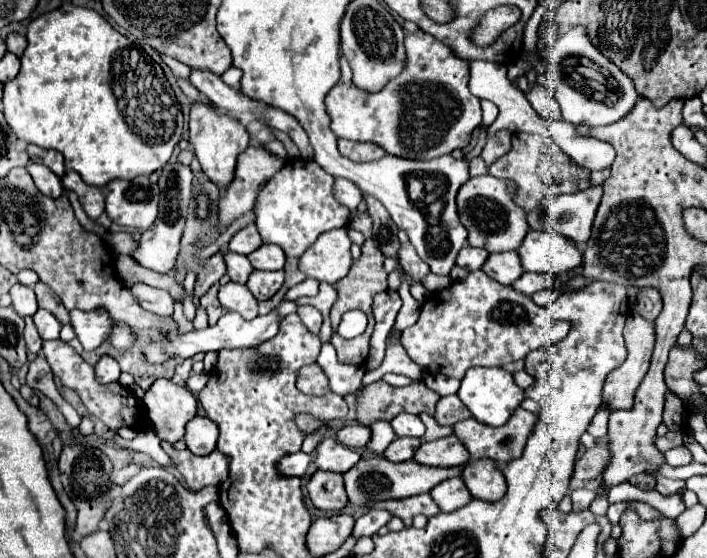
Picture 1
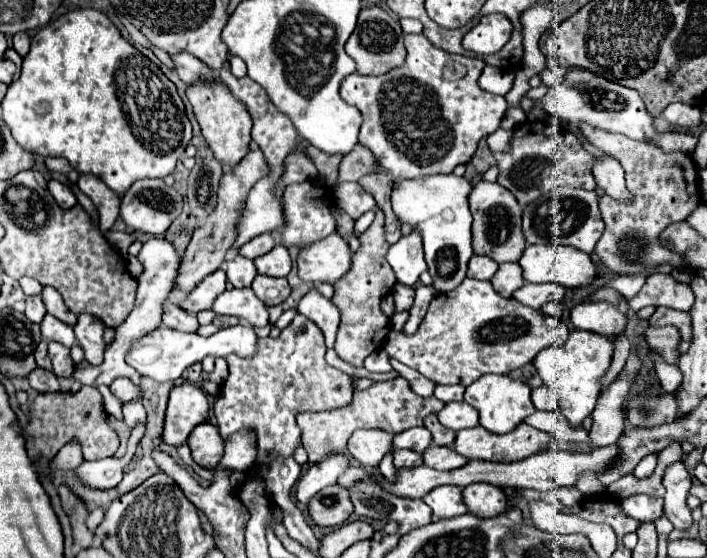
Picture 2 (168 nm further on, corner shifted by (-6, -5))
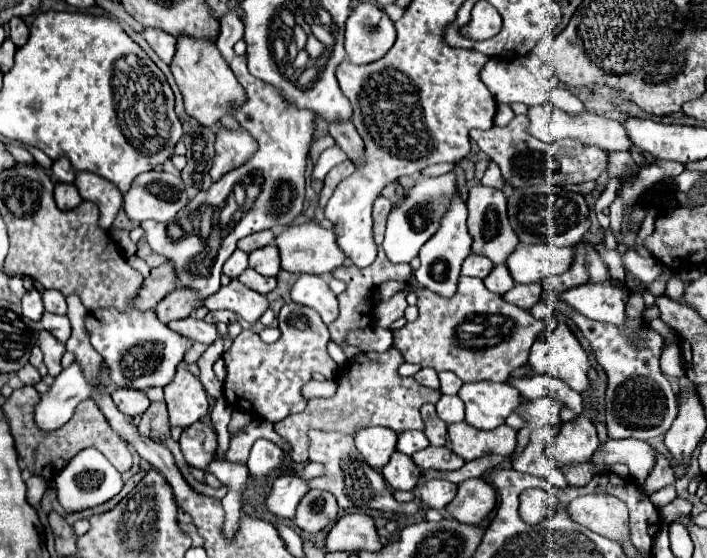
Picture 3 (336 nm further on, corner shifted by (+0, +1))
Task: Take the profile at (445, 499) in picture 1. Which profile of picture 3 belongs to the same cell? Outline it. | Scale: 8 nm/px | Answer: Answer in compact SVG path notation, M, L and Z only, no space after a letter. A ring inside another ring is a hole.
M432 479L428 483L418 483L418 493L420 493L420 499L432 507L432 509L438 509L442 511L454 497L456 497L456 491L458 491L458 485L450 483L450 481L444 481L444 479Z

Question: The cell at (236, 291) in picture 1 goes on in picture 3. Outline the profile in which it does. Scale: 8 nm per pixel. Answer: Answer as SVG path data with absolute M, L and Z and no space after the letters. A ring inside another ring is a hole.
M232 279L226 287L220 287L218 293L208 297L204 301L208 311L216 309L230 309L238 317L242 317L248 323L256 323L260 315L268 309L266 295L260 295L246 285L242 285L238 279Z

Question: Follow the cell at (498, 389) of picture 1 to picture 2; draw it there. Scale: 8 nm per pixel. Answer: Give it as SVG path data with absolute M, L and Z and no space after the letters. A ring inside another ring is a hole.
M484 375L466 387L464 401L480 413L480 425L490 433L508 433L536 411L530 401L530 387L508 375Z

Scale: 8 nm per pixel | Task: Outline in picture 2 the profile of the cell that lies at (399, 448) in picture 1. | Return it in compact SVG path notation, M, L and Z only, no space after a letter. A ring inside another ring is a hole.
M394 449L394 467L400 469L400 467L418 467L422 465L422 455L416 453L416 451L398 451Z

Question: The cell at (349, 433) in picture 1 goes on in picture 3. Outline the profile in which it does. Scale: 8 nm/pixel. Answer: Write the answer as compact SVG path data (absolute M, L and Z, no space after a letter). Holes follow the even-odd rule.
M368 427L360 429L354 439L356 449L362 453L364 461L374 469L382 469L390 461L390 455L396 451L398 433L384 427Z

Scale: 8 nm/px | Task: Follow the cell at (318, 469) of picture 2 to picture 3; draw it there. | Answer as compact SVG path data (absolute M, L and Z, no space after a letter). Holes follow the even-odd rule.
M280 475L274 479L272 491L264 501L264 511L278 519L292 519L296 505L308 493L308 481L302 481L292 475Z

